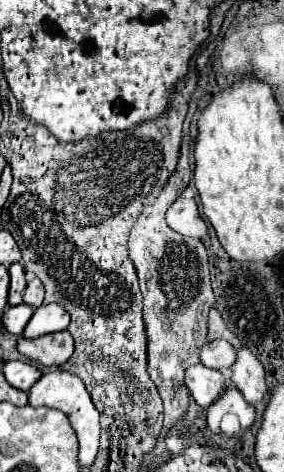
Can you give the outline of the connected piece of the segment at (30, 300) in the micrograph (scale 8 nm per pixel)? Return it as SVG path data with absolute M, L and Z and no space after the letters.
M33 278L27 288L25 288L25 294L23 294L23 302L33 306L33 308L39 308L43 304L43 296L45 296L45 290L43 290L43 284L39 278Z

